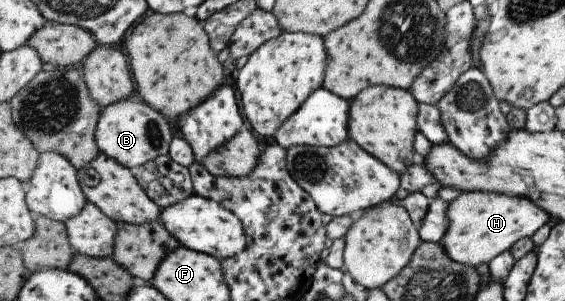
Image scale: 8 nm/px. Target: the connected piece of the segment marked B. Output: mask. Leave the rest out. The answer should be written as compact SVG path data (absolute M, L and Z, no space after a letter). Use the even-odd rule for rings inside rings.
M130 96L101 108L94 130L94 141L99 153L128 169L167 155L169 141L172 139L172 131L165 117L148 104L133 101Z

